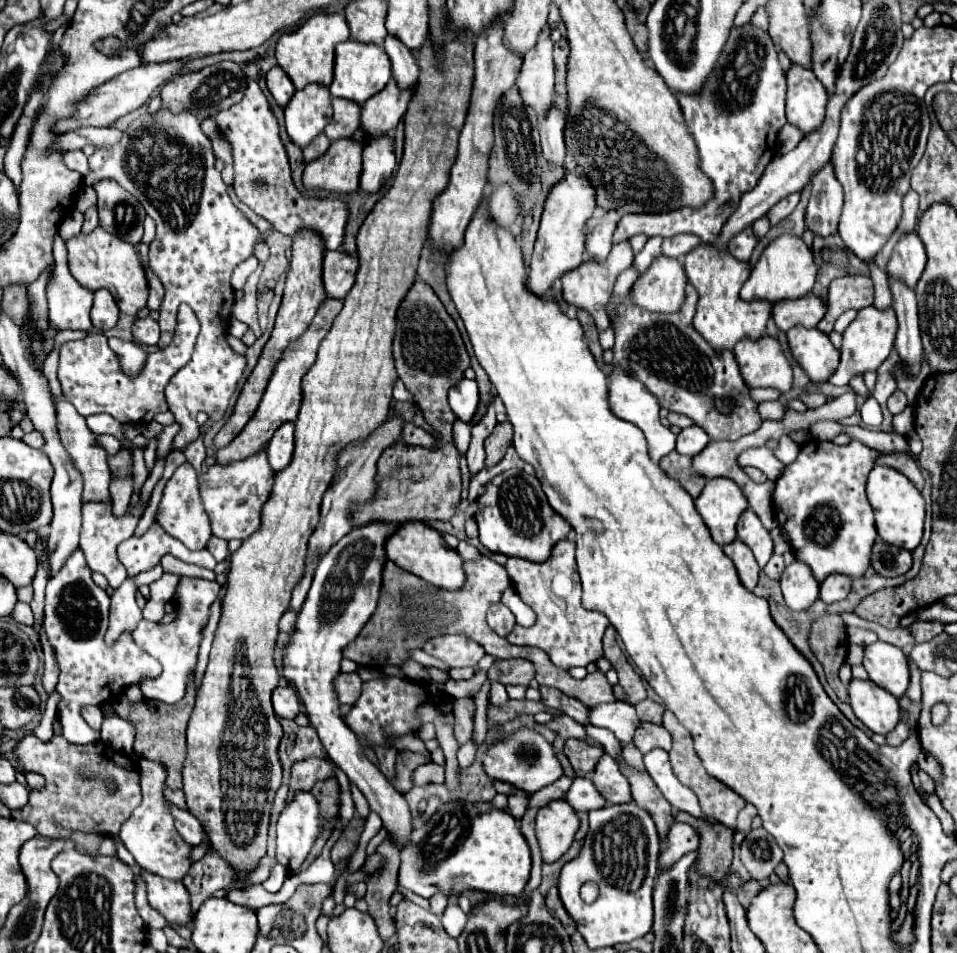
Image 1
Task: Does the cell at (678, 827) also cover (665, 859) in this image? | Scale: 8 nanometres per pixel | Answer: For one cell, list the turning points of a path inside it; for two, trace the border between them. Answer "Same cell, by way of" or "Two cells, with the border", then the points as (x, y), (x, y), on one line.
Same cell, by way of (678, 843)

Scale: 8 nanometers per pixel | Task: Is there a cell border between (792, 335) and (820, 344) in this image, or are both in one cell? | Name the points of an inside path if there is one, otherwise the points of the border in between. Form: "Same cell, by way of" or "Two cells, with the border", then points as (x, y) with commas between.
Same cell, by way of (810, 338)

